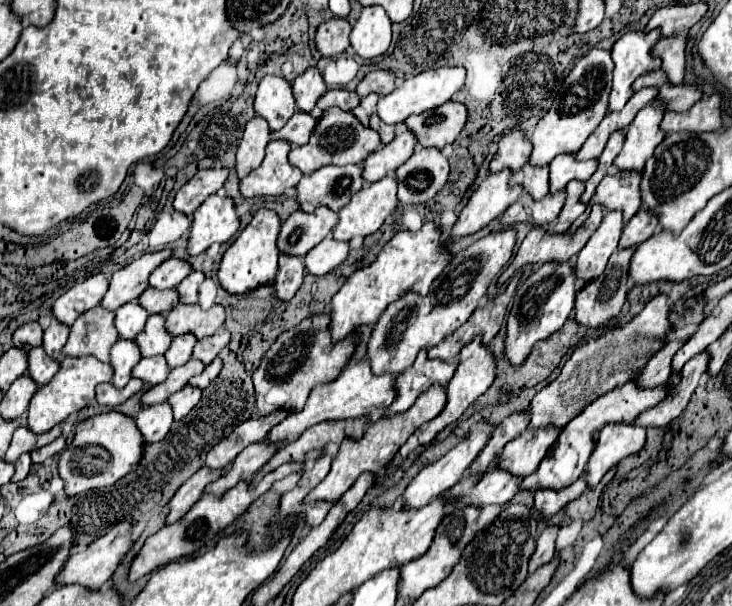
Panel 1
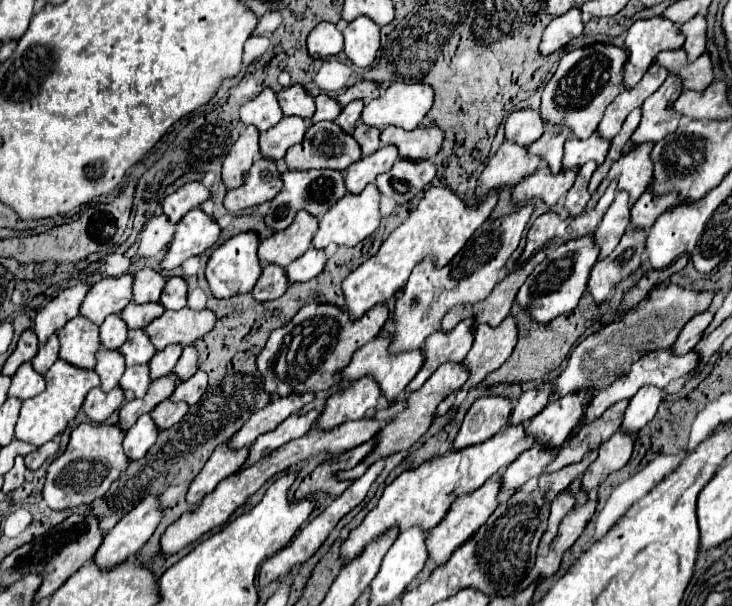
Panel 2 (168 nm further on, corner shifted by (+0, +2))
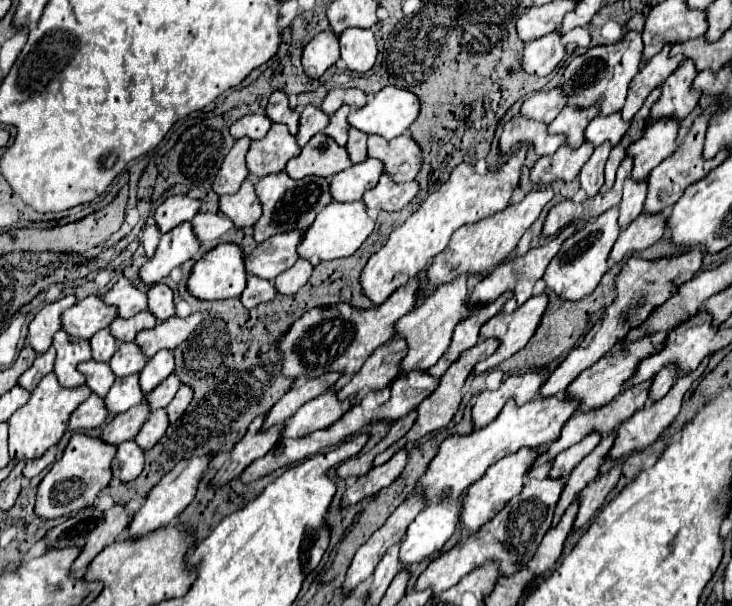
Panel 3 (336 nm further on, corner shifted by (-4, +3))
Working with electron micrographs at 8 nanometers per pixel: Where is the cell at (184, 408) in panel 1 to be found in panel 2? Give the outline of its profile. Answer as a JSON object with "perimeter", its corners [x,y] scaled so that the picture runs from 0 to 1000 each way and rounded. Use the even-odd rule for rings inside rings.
{"perimeter":[[[224,660],[221,667],[216,667],[216,673],[210,673],[205,680],[205,686],[210,690],[210,696],[216,700],[216,706],[232,706],[238,703],[251,683],[257,680],[257,667],[254,663],[235,663],[235,660]]]}

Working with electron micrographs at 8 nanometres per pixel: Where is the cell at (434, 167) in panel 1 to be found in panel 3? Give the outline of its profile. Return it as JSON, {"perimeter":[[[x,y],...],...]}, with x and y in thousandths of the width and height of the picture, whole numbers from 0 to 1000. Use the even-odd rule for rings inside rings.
{"perimeter":[[[522,289],[516,305],[495,325],[500,345],[522,345],[522,348],[546,348],[563,325],[571,318],[571,299],[538,302],[530,289]]]}

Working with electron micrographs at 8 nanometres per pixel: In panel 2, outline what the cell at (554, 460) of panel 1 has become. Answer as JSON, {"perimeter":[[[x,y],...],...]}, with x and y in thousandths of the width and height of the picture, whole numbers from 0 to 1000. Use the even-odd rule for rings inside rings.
{"perimeter":[[[915,578],[885,581],[885,584],[877,587],[872,597],[863,601],[863,611],[861,611],[855,620],[844,624],[844,627],[836,630],[825,647],[820,647],[817,653],[809,657],[806,670],[803,670],[801,680],[798,680],[795,700],[803,700],[806,693],[814,693],[814,690],[822,686],[822,683],[836,670],[836,667],[842,667],[842,663],[847,663],[847,660],[861,660],[861,657],[863,657],[863,653],[866,653],[877,637],[883,637],[883,634],[907,644],[918,627],[926,627],[926,624],[943,617],[943,614],[951,607],[951,601],[954,601],[954,587],[951,587],[948,581],[940,581],[940,584],[934,584],[934,587],[921,587]]]}

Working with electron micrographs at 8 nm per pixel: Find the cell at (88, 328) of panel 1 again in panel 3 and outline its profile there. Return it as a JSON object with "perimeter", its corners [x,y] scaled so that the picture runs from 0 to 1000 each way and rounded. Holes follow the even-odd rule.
{"perimeter":[[[82,543],[74,553],[71,573],[77,576],[77,599],[74,599],[74,619],[85,639],[101,642],[115,635],[115,619],[104,612],[107,599],[123,592],[123,566],[120,563],[96,563],[93,553]]]}

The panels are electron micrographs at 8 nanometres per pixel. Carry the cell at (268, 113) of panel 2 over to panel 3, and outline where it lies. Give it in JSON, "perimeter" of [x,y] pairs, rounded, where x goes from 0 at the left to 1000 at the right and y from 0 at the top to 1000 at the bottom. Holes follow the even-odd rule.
{"perimeter":[[[350,186],[350,190],[336,190],[336,193],[325,196],[314,210],[314,219],[317,219],[320,229],[339,226],[339,229],[350,233],[350,229],[358,229],[366,219],[369,206],[372,206],[372,200],[361,186]]]}

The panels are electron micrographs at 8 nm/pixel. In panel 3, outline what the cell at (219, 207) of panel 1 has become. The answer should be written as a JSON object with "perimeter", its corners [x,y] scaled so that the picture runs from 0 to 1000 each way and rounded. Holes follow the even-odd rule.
{"perimeter":[[[249,368],[219,391],[213,417],[189,444],[189,464],[208,470],[224,460],[238,441],[254,434],[270,414],[270,394],[260,368]]]}

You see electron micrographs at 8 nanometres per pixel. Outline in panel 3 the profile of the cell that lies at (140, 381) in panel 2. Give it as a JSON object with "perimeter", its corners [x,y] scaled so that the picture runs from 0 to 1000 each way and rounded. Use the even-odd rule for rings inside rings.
{"perimeter":[[[175,619],[156,629],[148,652],[142,655],[142,665],[150,685],[164,685],[178,672],[189,668],[194,658],[197,658],[197,649],[191,645],[189,619]]]}

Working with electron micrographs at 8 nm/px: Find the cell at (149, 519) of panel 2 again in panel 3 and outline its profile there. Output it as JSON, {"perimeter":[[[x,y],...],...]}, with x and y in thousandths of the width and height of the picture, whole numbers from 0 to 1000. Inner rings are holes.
{"perimeter":[[[273,751],[273,754],[260,754],[260,757],[249,757],[246,764],[240,764],[240,771],[235,777],[230,777],[219,797],[205,810],[199,830],[194,833],[194,840],[183,850],[178,870],[175,870],[175,883],[178,886],[194,886],[221,866],[235,863],[257,833],[260,827],[268,820],[268,807],[270,797],[276,794],[279,781],[284,777],[284,764],[287,764],[287,751]]]}

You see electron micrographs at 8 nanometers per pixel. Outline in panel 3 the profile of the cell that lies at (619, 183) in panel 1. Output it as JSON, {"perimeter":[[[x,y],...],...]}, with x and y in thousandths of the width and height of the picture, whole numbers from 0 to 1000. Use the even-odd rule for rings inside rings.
{"perimeter":[[[904,196],[904,203],[888,203],[869,236],[863,236],[855,249],[858,259],[866,262],[863,295],[877,299],[885,285],[910,262],[923,246],[923,219],[926,219],[923,196]]]}

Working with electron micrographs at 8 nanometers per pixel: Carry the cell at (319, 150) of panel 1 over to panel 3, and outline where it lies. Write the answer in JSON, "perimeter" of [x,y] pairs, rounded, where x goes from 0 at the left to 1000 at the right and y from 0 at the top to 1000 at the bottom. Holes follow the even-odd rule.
{"perimeter":[[[434,219],[413,243],[413,252],[407,259],[393,266],[391,285],[399,295],[415,295],[421,289],[454,292],[454,289],[475,279],[478,272],[481,269],[475,262],[473,246],[459,239],[443,219]]]}

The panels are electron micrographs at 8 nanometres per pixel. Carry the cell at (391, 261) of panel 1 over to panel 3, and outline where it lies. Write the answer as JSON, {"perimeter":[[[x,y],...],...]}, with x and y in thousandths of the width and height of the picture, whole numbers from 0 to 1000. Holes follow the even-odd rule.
{"perimeter":[[[716,236],[694,259],[691,269],[686,269],[680,279],[667,279],[661,289],[650,285],[648,272],[628,269],[615,285],[615,295],[604,302],[598,315],[587,318],[582,332],[571,342],[571,348],[563,351],[546,375],[541,375],[541,381],[533,384],[527,404],[503,427],[492,457],[500,490],[511,503],[525,500],[544,474],[555,470],[563,457],[568,457],[574,444],[579,444],[598,417],[612,408],[612,398],[626,375],[637,368],[650,368],[653,361],[661,361],[675,348],[691,345],[702,312],[708,309],[710,279],[716,272],[719,252],[721,239]]]}

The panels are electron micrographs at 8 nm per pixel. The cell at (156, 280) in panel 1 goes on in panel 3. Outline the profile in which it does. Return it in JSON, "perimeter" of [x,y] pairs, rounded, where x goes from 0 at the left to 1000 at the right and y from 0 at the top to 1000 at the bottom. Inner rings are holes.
{"perimeter":[[[164,460],[142,490],[139,497],[145,503],[158,507],[161,523],[175,526],[183,523],[186,517],[199,510],[199,483],[194,477],[189,477],[183,467],[178,467],[175,460]]]}

